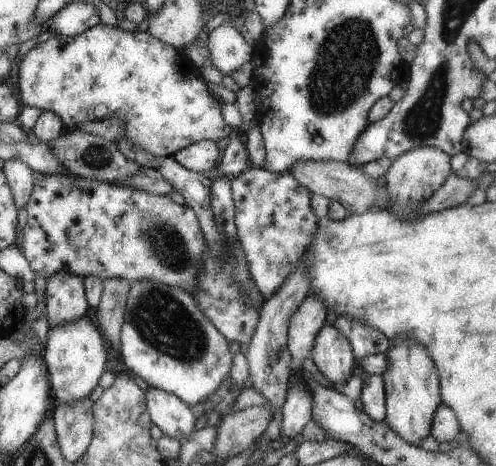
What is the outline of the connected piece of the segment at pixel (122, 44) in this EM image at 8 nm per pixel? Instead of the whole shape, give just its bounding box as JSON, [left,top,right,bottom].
[19,23,231,158]

